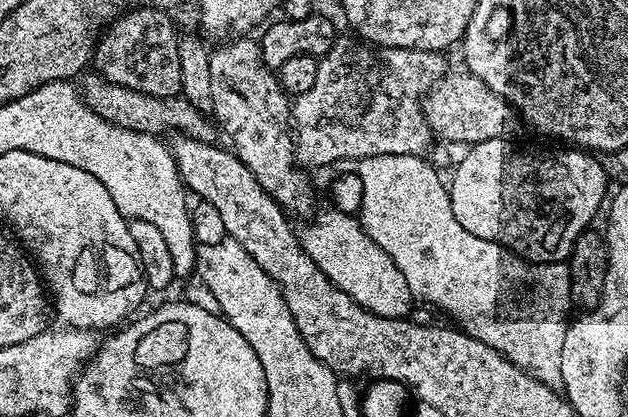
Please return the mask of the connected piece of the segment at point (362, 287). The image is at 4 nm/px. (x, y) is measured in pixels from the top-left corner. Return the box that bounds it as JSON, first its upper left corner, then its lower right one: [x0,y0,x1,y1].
[299,208,415,318]

